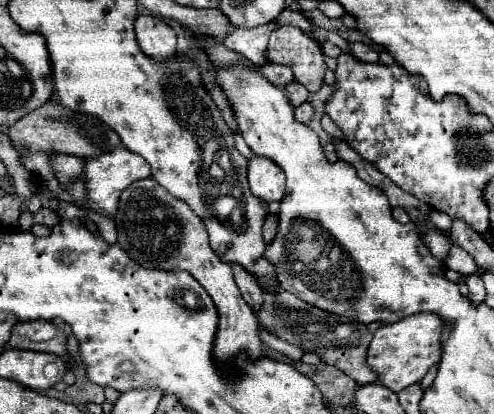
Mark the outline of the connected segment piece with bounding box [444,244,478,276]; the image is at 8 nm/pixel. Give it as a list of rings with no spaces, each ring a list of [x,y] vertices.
[[[456,244],[450,248],[444,264],[446,264],[446,268],[450,268],[450,270],[462,274],[462,276],[474,274],[474,272],[478,270],[474,258],[470,258],[470,254],[466,254],[466,250],[462,250],[462,248],[456,246]]]

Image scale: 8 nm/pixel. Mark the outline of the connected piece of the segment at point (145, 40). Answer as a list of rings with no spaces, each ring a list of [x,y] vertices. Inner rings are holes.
[[[138,14],[136,40],[142,52],[156,60],[168,60],[176,54],[176,32],[158,16]]]

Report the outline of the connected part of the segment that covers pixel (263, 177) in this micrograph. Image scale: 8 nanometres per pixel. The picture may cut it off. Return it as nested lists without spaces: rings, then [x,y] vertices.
[[[252,156],[248,162],[248,184],[250,192],[264,202],[282,200],[286,192],[282,168],[262,156]]]

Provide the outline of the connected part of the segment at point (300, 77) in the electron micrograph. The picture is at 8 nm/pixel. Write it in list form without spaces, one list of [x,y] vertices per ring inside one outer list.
[[[280,26],[270,34],[268,62],[288,66],[294,78],[308,88],[308,92],[320,90],[324,82],[326,64],[316,40],[304,34],[296,26]]]

